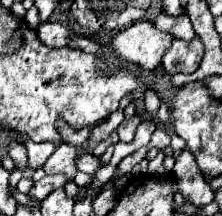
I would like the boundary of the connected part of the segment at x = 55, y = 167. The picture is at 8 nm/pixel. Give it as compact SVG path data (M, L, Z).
M60 144L56 152L46 160L42 166L46 174L64 174L66 180L72 180L76 176L76 156L82 148L80 146L70 146L70 144Z

